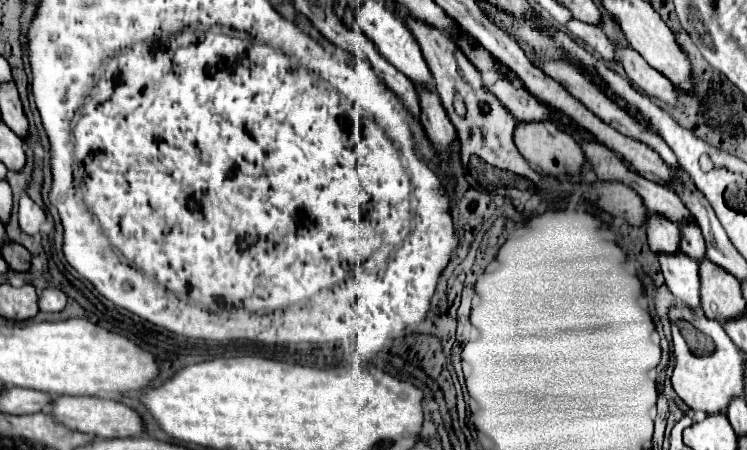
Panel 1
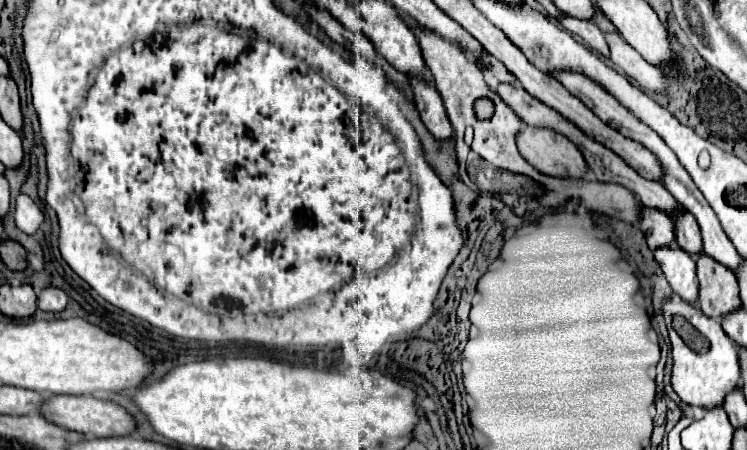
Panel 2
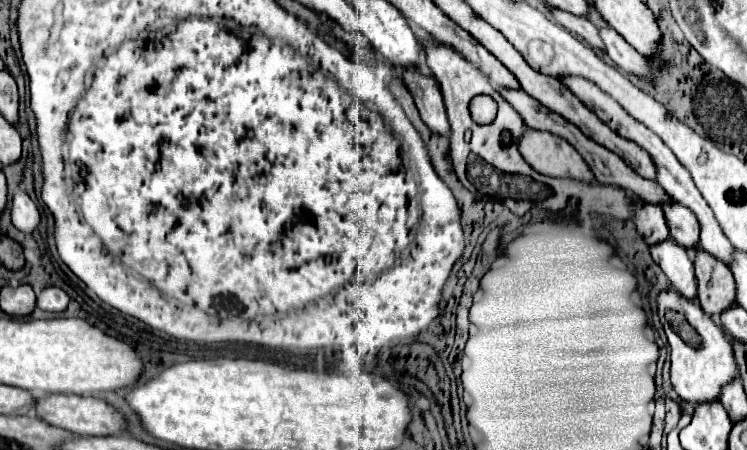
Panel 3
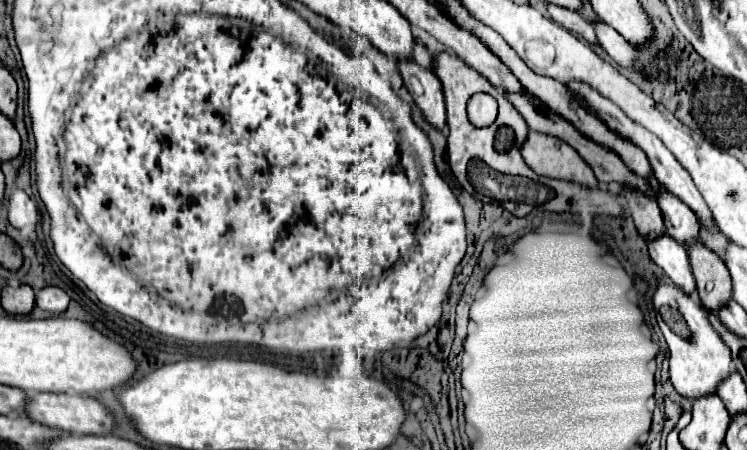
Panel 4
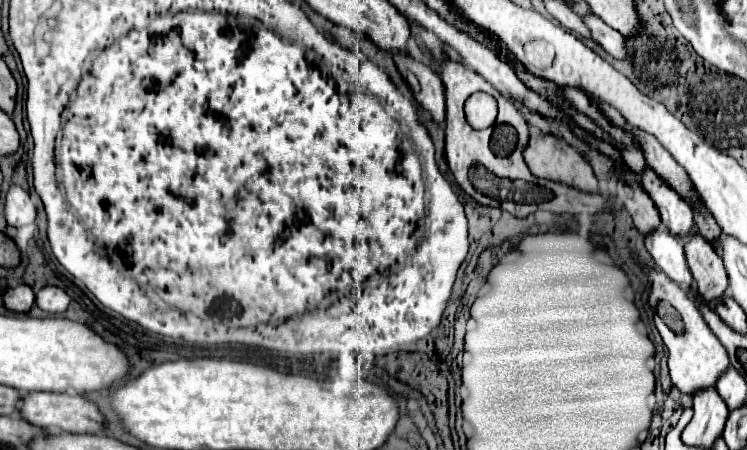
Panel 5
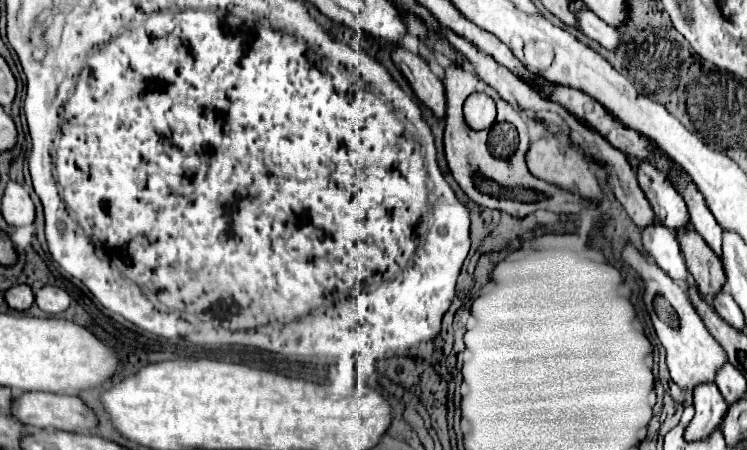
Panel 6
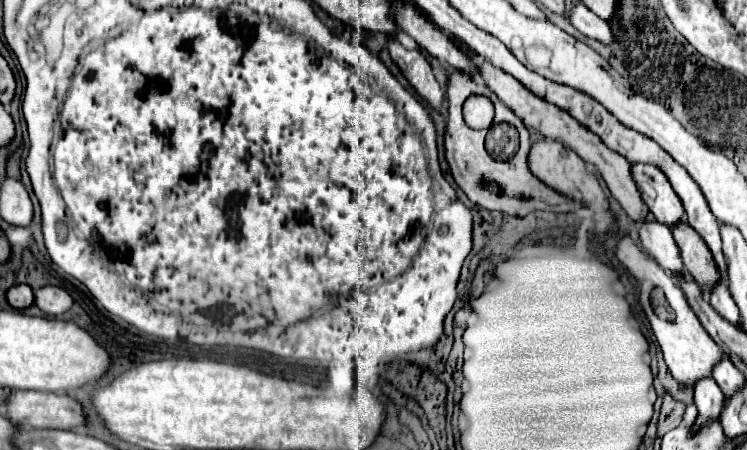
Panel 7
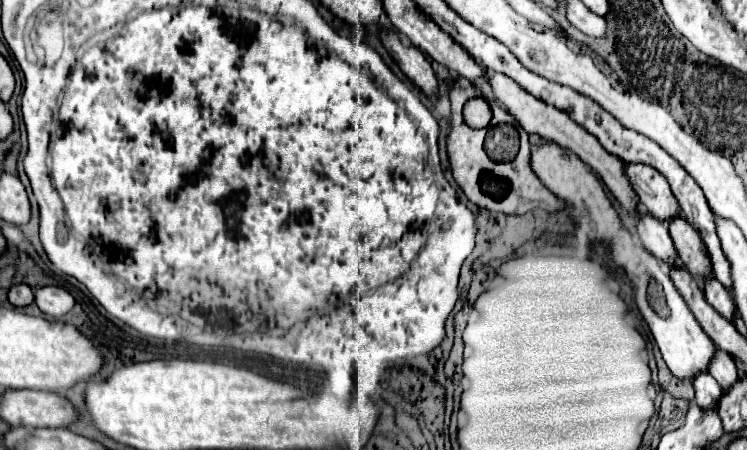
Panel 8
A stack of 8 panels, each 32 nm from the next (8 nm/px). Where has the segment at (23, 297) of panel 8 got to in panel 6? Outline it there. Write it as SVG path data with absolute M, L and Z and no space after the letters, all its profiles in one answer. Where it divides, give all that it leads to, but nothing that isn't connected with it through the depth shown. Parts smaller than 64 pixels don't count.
M18 284L18 286L8 288L4 298L6 298L6 304L18 312L24 312L34 304L34 292L28 284Z

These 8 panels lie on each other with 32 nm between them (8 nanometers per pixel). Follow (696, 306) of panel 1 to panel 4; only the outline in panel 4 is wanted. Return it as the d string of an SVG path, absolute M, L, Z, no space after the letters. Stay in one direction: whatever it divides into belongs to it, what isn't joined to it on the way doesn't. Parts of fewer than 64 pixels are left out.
M664 236L664 240L652 240L652 244L648 244L648 252L674 286L678 286L688 296L694 294L696 280L688 252L682 244L676 244L676 240L672 240L670 236Z

